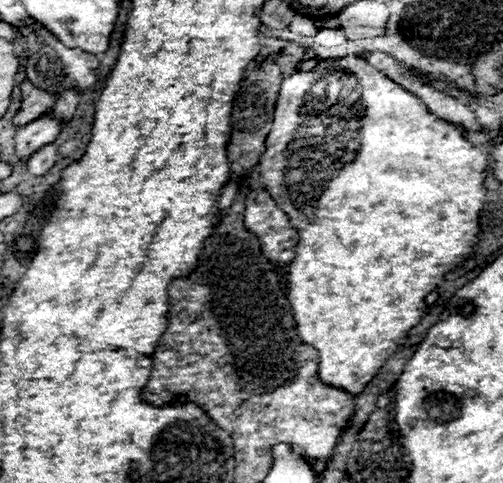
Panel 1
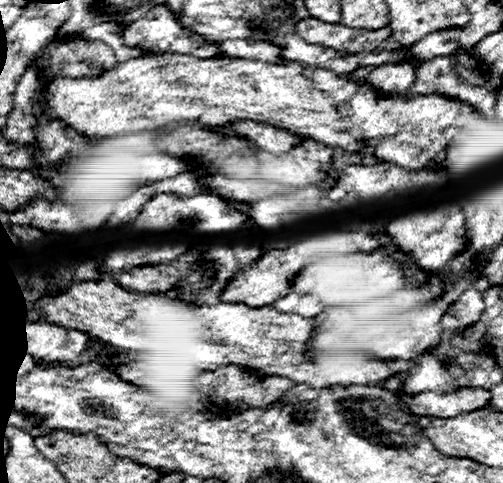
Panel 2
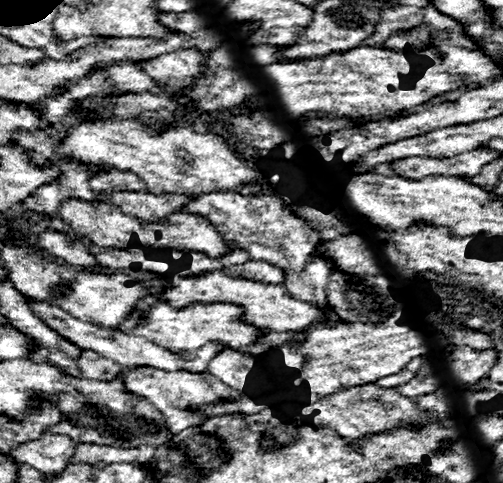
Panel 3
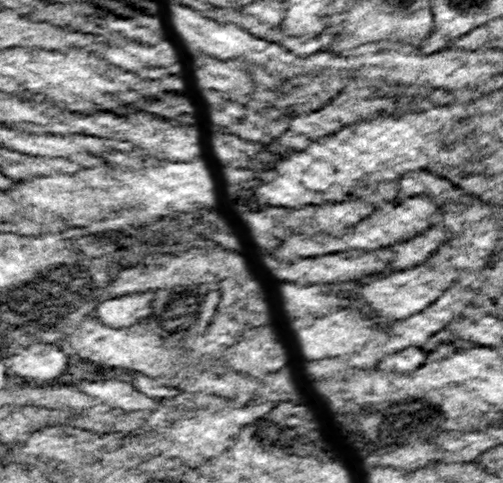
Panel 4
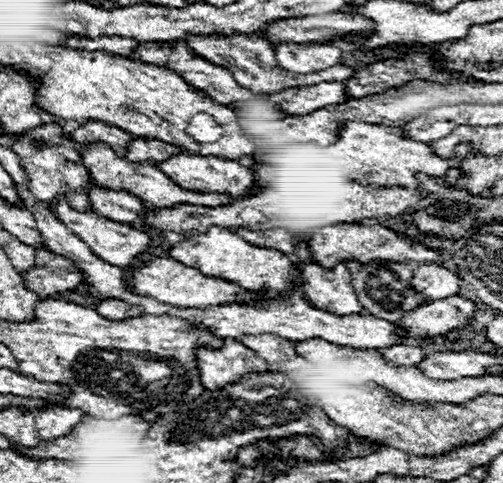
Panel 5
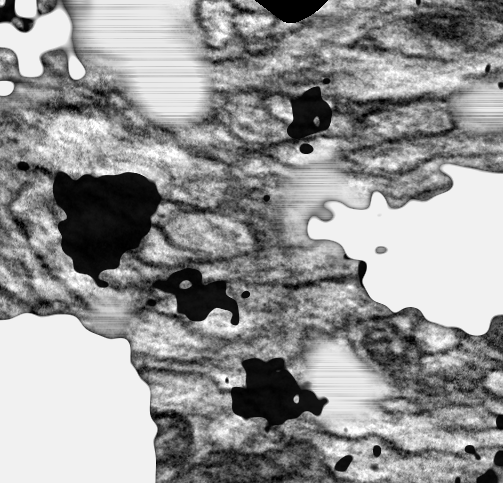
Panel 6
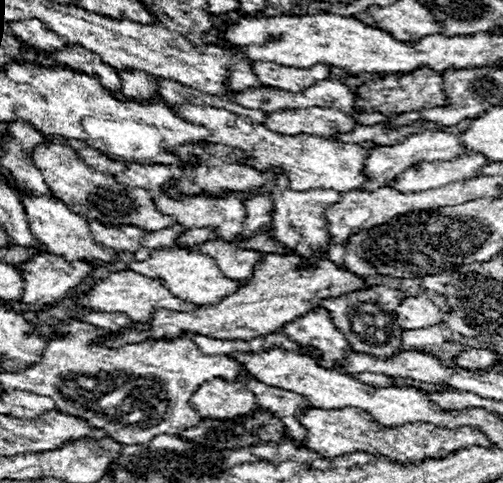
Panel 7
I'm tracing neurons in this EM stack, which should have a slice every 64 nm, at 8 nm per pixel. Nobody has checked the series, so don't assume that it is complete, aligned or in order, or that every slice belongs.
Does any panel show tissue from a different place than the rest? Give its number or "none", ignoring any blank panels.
1

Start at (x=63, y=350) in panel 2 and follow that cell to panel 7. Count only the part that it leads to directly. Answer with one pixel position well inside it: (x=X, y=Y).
(x=475, y=360)

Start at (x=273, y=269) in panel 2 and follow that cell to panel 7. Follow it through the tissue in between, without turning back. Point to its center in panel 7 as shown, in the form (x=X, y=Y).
(x=196, y=279)

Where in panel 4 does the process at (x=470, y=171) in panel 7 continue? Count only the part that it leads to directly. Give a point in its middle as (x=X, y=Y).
(x=30, y=166)

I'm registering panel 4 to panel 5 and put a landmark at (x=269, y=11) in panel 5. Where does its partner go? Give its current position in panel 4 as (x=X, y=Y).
(x=250, y=61)

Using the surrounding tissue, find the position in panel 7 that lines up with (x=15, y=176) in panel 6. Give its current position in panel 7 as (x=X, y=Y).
(x=5, y=131)

